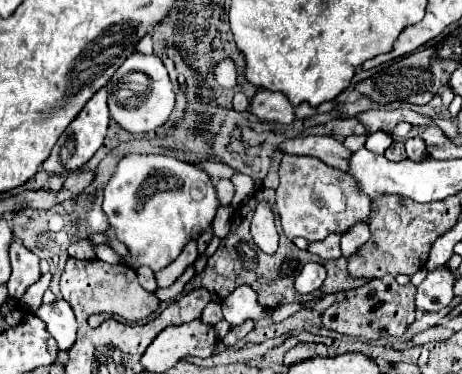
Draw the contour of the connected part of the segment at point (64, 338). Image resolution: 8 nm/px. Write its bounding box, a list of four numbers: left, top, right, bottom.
[34,299,78,351]

